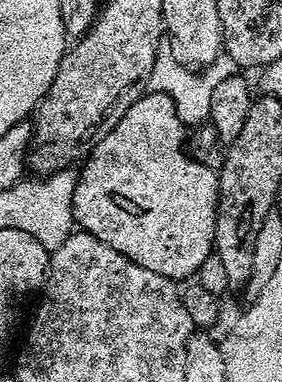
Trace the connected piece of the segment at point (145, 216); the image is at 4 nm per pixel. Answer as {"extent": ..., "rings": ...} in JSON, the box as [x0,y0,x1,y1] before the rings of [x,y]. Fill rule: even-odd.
{"extent":[74,92,218,280],"rings":[[[147,92],[143,94],[124,116],[120,116],[120,124],[96,144],[96,148],[91,150],[89,158],[85,159],[84,165],[78,170],[78,183],[74,193],[74,221],[85,233],[96,236],[96,240],[104,240],[108,248],[116,248],[128,260],[140,264],[140,268],[148,268],[148,272],[160,272],[160,276],[181,280],[189,274],[197,275],[205,260],[214,249],[214,229],[216,228],[216,212],[218,211],[218,175],[213,170],[204,168],[196,159],[190,157],[188,150],[188,130],[183,126],[178,109],[173,100],[166,94],[155,94]]]}

